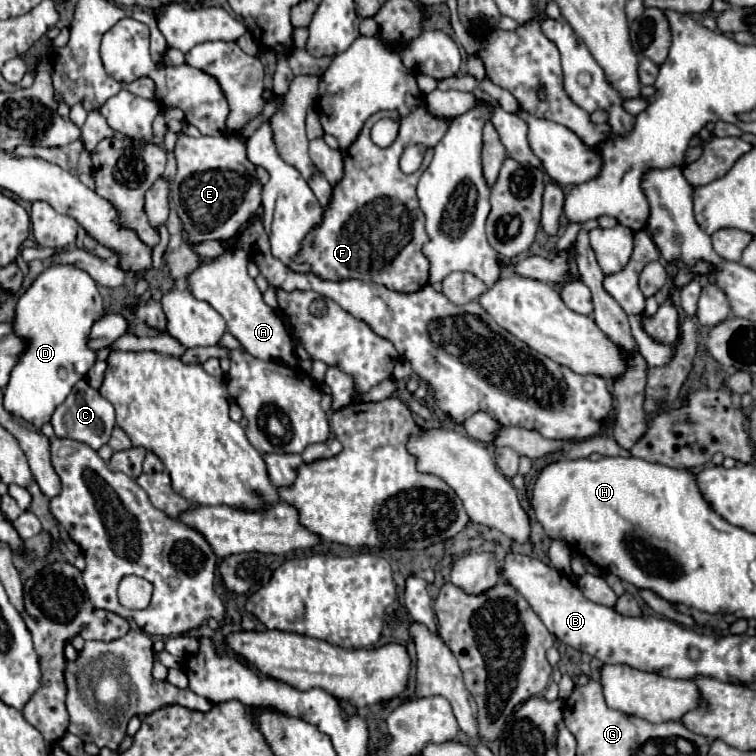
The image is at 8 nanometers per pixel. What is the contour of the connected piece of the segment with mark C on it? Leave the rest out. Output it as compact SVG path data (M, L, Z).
M83 379L83 381L75 383L75 389L71 389L69 397L55 409L51 425L53 425L57 437L75 439L75 441L89 445L91 449L99 449L101 445L105 445L109 441L111 431L115 427L115 409L105 397L101 397L101 393L97 389L93 389L87 383L87 379Z

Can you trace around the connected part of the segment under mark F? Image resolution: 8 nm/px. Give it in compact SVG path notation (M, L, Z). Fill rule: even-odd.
M419 107L413 115L407 117L399 117L397 111L379 111L371 115L359 137L347 149L345 175L333 189L333 199L325 211L323 223L313 229L303 241L297 261L309 263L313 273L327 281L381 281L381 285L399 293L413 293L425 287L429 281L429 261L423 255L421 247L427 241L427 233L415 187L419 181L417 175L429 165L433 157L433 147L445 135L447 127L449 121L441 121L429 115L427 107ZM385 117L399 121L399 135L387 149L379 149L371 141L369 131L373 123ZM419 143L429 147L419 173L401 173L399 159L405 147Z

